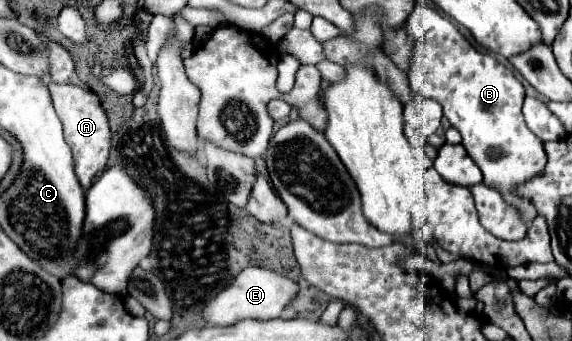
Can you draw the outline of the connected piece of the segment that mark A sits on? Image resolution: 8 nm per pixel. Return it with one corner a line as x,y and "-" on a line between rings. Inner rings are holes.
49,85
51,97
53,97
53,105
55,111
63,123
63,133
65,133
65,141
73,151
73,161
75,161
75,173
77,179
81,181
81,185
87,189
95,175
101,173
107,165
109,159
109,147
111,147
111,129
109,129
109,121
107,115
101,107
99,97
93,91
81,89
77,85

